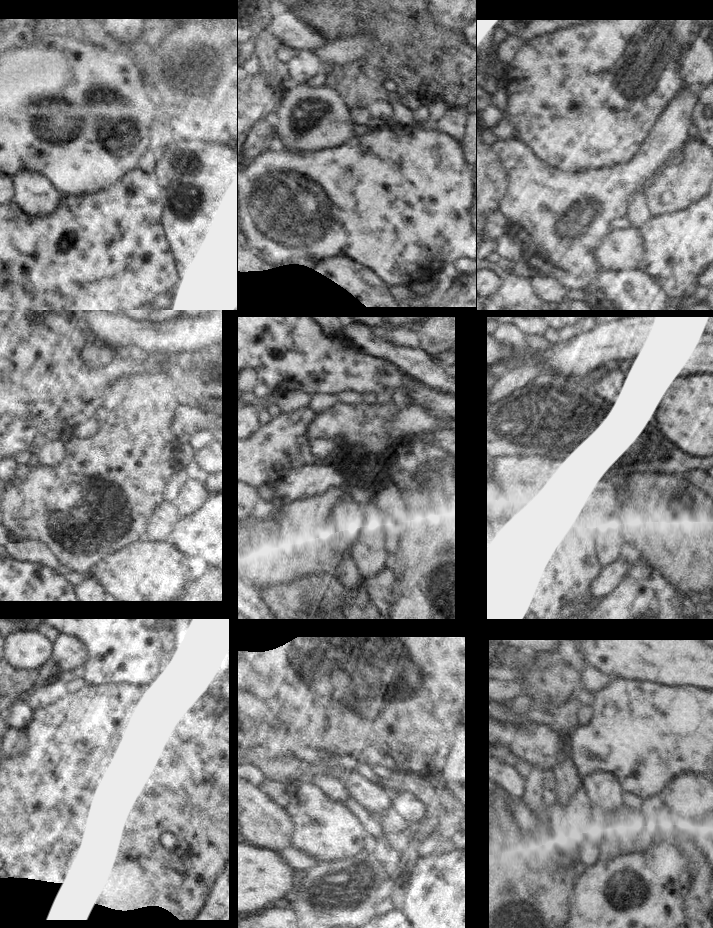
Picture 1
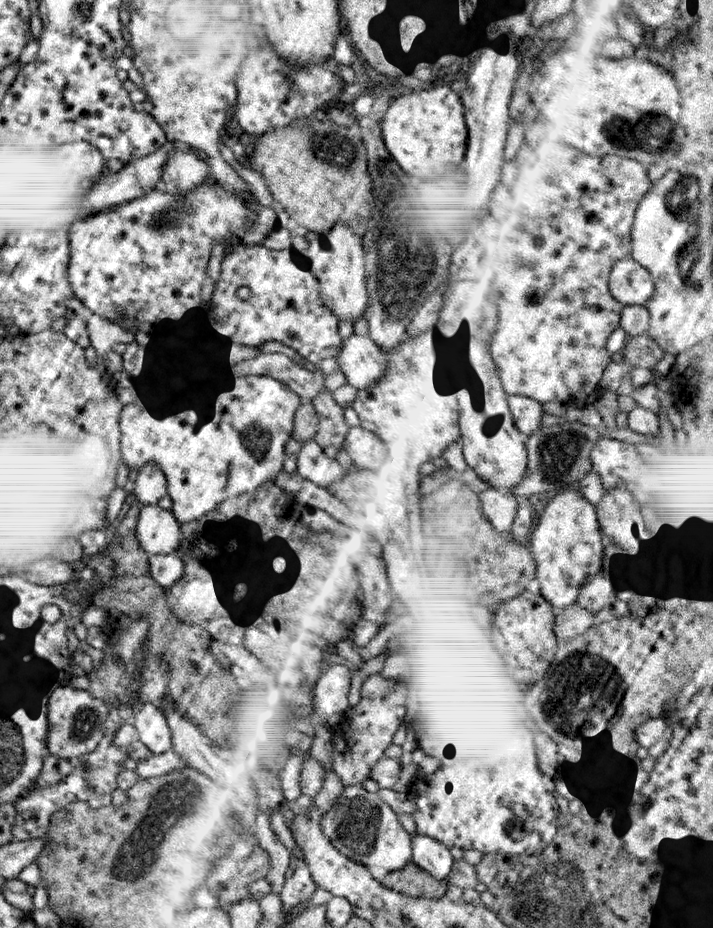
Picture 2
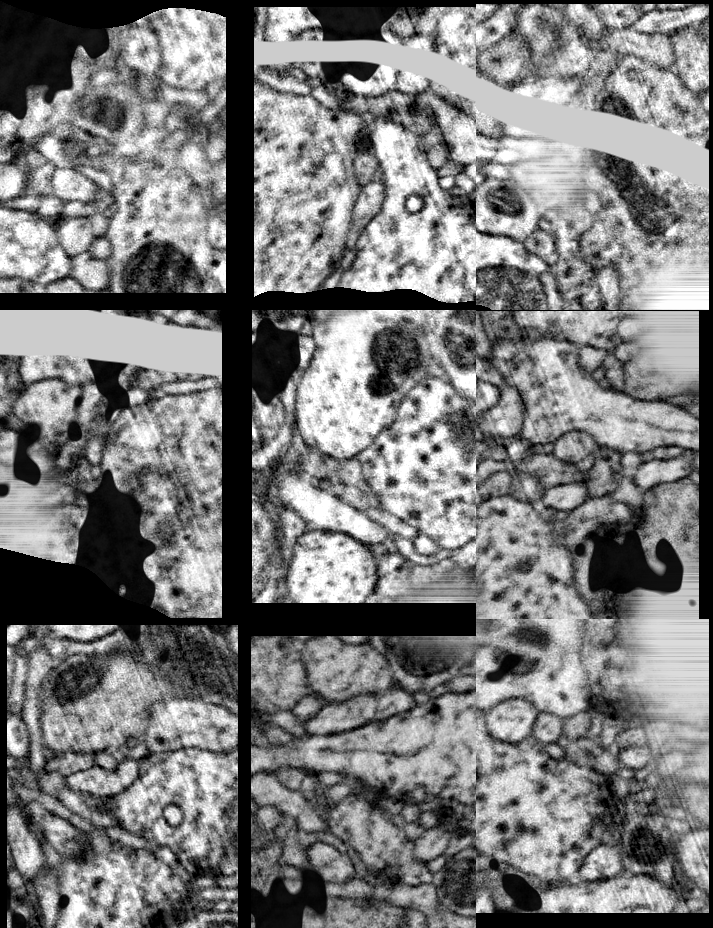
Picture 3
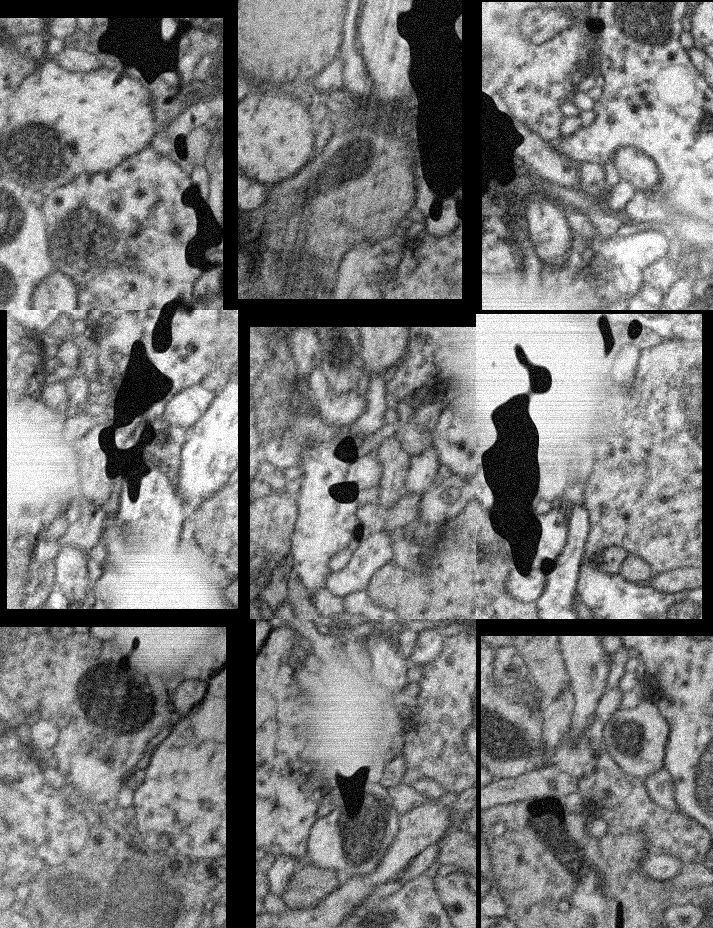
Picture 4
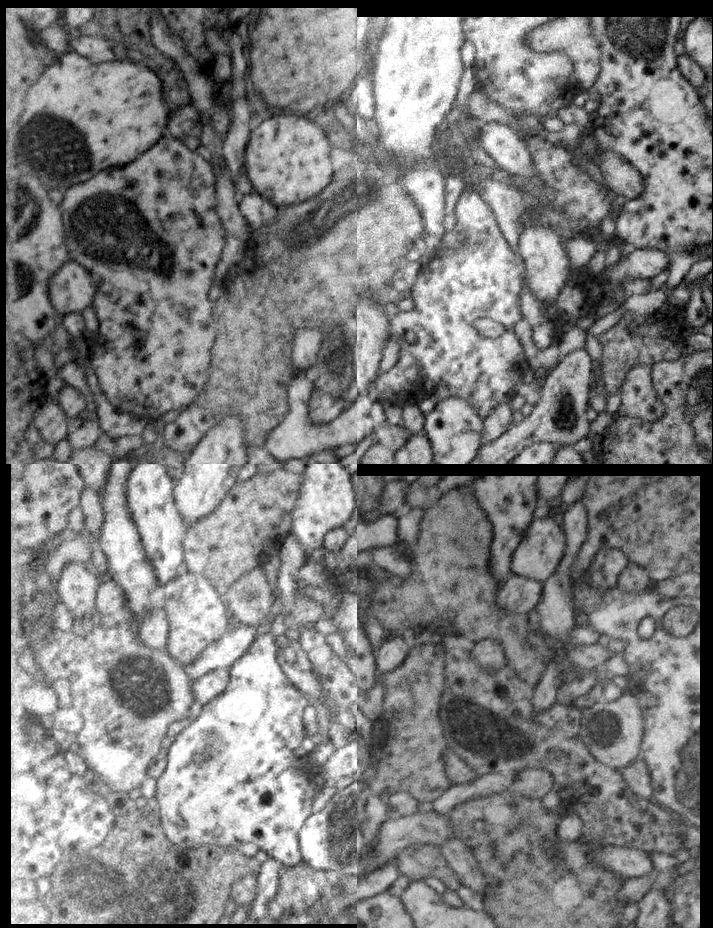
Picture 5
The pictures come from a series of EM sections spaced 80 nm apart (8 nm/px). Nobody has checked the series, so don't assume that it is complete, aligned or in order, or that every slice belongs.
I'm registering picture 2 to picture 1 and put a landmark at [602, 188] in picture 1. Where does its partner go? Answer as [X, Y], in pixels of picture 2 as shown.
[49, 248]

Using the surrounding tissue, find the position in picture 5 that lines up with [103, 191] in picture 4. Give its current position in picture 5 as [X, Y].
[124, 181]

